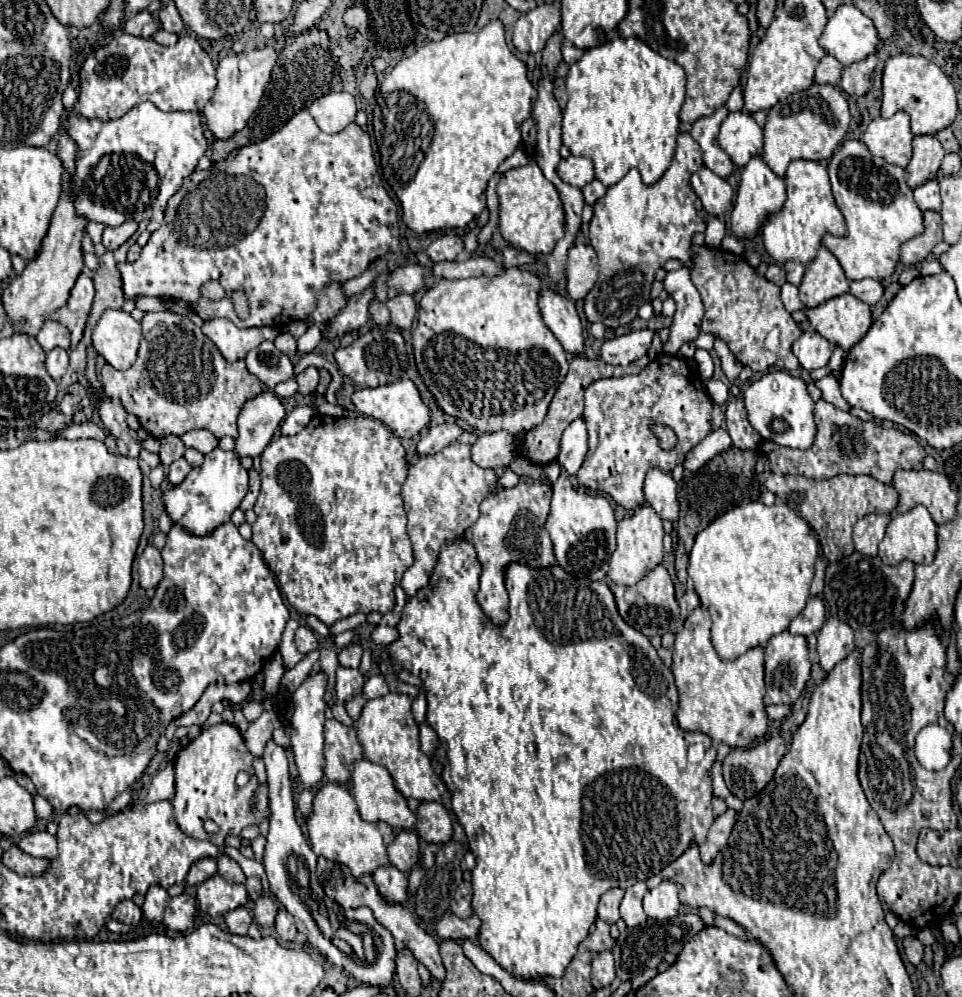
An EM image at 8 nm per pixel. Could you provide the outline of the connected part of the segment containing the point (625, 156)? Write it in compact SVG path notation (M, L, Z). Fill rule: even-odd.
M615 37L601 47L587 49L581 61L573 63L567 75L569 103L563 115L563 143L575 157L589 157L595 167L595 179L605 187L615 185L635 167L645 185L653 185L669 169L679 135L679 109L685 101L685 71L675 61L655 53L637 37Z

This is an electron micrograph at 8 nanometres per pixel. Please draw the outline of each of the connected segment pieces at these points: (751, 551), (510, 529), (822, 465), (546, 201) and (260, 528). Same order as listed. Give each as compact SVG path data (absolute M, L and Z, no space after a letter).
M761 501L743 503L717 517L695 537L687 569L701 605L713 619L711 641L723 661L733 661L751 647L763 647L769 637L783 633L789 627L791 619L795 619L799 615L799 609L803 609L803 605L807 603L817 551L819 541L809 523L803 521L785 503L775 503L773 507L767 507Z
M521 483L513 489L503 489L481 503L479 519L463 535L475 545L479 563L483 565L477 601L481 603L487 617L491 617L491 621L499 625L507 621L507 589L503 581L505 565L511 561L519 561L531 567L547 567L555 563L553 545L545 529L549 503L551 503L549 483Z
M823 399L815 403L815 425L815 443L807 451L781 447L773 441L763 441L757 449L757 471L769 469L777 475L803 475L809 479L831 479L841 473L871 475L877 481L891 485L897 469L923 469L927 451L911 433L903 433L887 425L875 425L871 421L861 421L859 417L841 411Z
M537 163L509 169L497 185L499 195L499 231L503 239L527 253L549 255L555 243L565 235L565 211L555 185L545 179Z
M313 415L311 421L303 431L299 431L293 437L277 437L273 439L267 449L261 453L261 493L255 503L255 513L257 521L253 523L253 543L263 551L267 563L271 565L271 571L275 573L279 587L283 595L287 597L289 605L301 615L315 615L319 617L325 625L333 625L339 619L345 619L353 613L387 613L395 607L395 587L401 583L403 573L413 565L413 549L409 535L405 531L405 509L403 509L403 499L401 499L401 485L407 477L409 463L405 459L405 449L401 441L377 419L357 415L357 417L327 417L327 415Z

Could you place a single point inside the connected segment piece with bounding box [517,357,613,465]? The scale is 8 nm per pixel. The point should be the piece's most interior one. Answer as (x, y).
(542, 443)

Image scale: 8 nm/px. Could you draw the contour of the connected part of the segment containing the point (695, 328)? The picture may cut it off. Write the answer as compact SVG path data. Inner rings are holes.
M687 267L667 273L663 285L665 291L677 301L677 311L669 327L669 339L663 343L663 349L665 353L677 355L683 343L697 339L705 311L703 311L703 301L699 297L699 291L693 285Z

